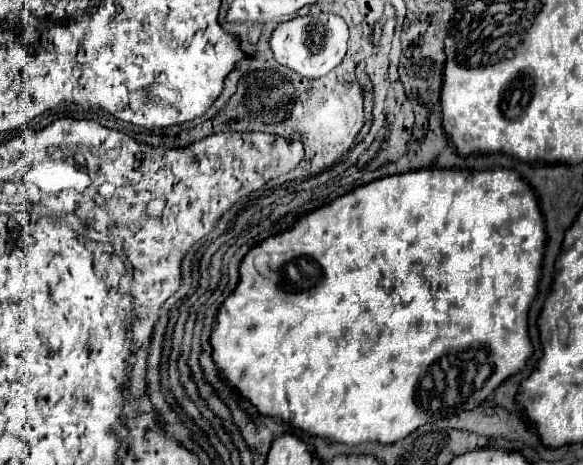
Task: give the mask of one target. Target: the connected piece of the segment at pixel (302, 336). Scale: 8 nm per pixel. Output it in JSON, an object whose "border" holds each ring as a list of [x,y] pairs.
{"border":[[[500,167],[486,171],[408,171],[360,185],[320,209],[304,215],[292,229],[264,239],[244,255],[240,263],[240,281],[218,307],[218,315],[210,333],[212,359],[222,379],[246,401],[250,401],[262,415],[278,417],[310,435],[326,437],[346,445],[368,441],[394,443],[410,435],[410,431],[418,429],[420,425],[474,409],[488,395],[492,395],[506,377],[518,373],[526,365],[526,359],[532,355],[532,343],[528,337],[528,309],[538,293],[546,233],[536,195],[516,171]]]}

